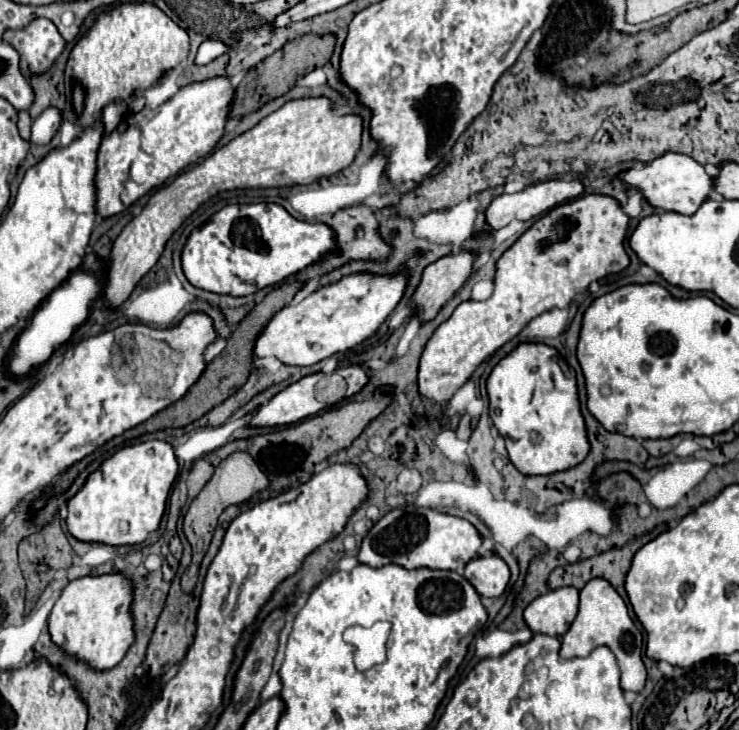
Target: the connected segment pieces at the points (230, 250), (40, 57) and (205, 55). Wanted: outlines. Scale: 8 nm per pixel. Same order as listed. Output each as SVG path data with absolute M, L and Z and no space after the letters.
M257 203L227 205L217 211L209 223L189 235L181 259L191 285L219 295L245 297L339 251L337 235L329 225L299 221L275 203Z
M35 17L23 29L7 29L3 41L11 43L21 55L21 73L25 79L45 75L67 45L55 23L45 17Z
M205 41L205 43L201 43L201 47L199 47L199 51L197 51L195 63L197 63L197 65L205 65L205 63L213 61L215 57L223 55L225 51L229 51L229 47L225 47L221 41Z

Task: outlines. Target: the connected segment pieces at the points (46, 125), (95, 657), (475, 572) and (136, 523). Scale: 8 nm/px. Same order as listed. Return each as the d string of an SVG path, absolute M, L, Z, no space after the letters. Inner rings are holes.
M49 107L45 109L35 121L33 121L33 127L31 127L31 143L39 143L39 145L45 145L51 141L51 137L55 135L55 131L59 129L59 111Z
M121 575L81 577L71 581L57 599L49 615L51 641L67 655L85 659L93 671L113 669L133 643L133 621L129 615L129 603L133 589Z
M497 555L475 557L465 565L465 579L477 589L479 595L499 597L509 581L509 567Z
M145 441L139 445L125 447L109 457L99 471L91 473L85 487L69 501L69 515L67 515L67 529L69 533L85 543L105 543L105 545L137 545L143 543L149 533L157 531L165 513L167 497L171 485L177 477L179 465L173 453L173 447L165 441Z

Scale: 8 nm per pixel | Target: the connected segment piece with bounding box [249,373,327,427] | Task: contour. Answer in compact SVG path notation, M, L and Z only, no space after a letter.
M313 373L285 387L267 405L259 407L257 415L249 421L249 425L255 425L255 427L291 425L301 419L317 415L327 407L325 403L319 403L315 399L317 381L319 381L319 373Z

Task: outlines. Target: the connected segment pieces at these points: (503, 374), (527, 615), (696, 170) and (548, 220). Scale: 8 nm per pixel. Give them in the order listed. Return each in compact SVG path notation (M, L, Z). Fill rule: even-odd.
M519 343L487 379L489 413L505 439L511 463L525 475L549 475L581 463L589 453L585 423L579 411L575 371L555 347Z
M561 587L547 591L531 601L523 613L527 627L533 633L543 635L565 635L577 615L579 591L575 587Z
M665 153L645 165L625 169L619 173L619 179L629 187L639 189L643 199L653 209L675 211L683 215L693 215L699 209L699 205L711 195L713 189L713 177L705 171L705 167L695 159L679 153Z
M583 195L553 207L535 221L497 261L495 291L487 301L461 303L427 341L419 361L421 397L445 403L471 377L471 373L533 317L549 309L565 309L591 281L619 273L629 265L623 247L629 217L607 195Z

